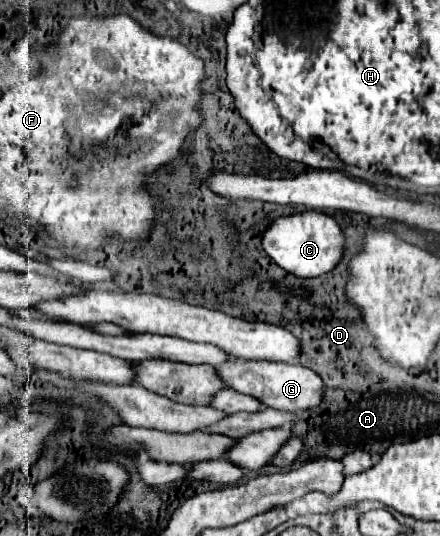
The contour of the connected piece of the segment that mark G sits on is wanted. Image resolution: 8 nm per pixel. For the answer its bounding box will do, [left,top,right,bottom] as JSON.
[217,358,323,412]

